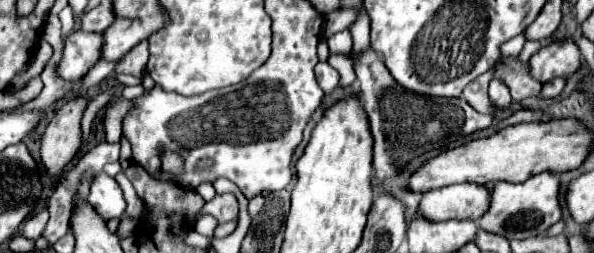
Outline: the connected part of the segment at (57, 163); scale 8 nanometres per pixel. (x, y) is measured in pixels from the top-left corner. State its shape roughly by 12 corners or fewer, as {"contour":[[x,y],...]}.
{"contour":[[88,99],[66,101],[40,139],[40,163],[56,177],[80,149]]}

